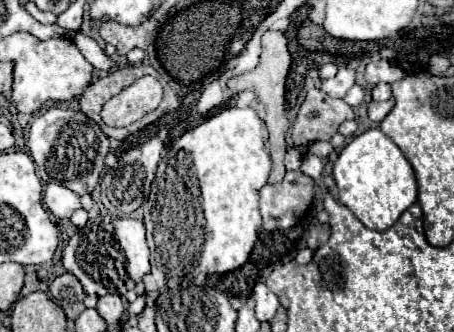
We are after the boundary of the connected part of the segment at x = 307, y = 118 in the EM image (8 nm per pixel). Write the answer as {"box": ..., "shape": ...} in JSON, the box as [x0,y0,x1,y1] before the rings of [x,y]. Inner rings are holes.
{"box":[291,90,355,148],"shape":[[[317,90],[317,94],[307,94],[291,130],[293,146],[299,148],[317,140],[331,140],[339,124],[349,118],[355,118],[355,112],[343,100],[331,98],[321,90]]]}

